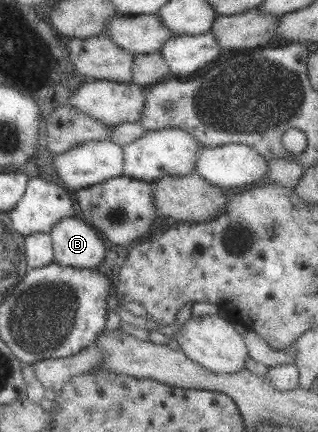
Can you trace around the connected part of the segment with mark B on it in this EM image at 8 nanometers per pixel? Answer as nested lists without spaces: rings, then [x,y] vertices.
[[[64,218],[50,229],[49,235],[53,262],[60,266],[94,269],[104,258],[102,236],[85,220]]]

